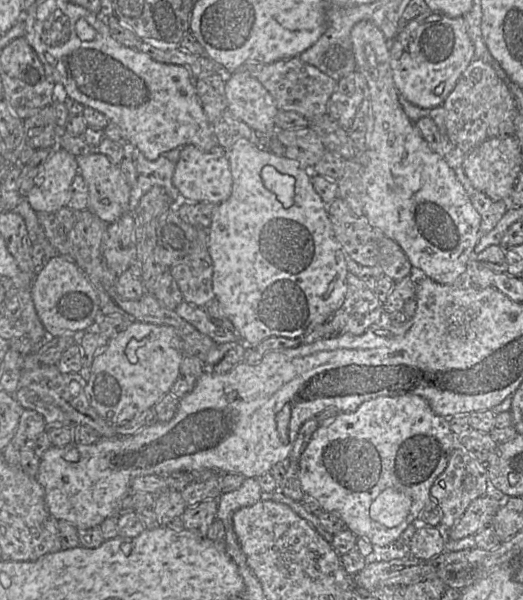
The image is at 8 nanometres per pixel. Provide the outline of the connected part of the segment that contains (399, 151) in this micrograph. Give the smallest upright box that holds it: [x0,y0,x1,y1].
[350,20,481,284]

